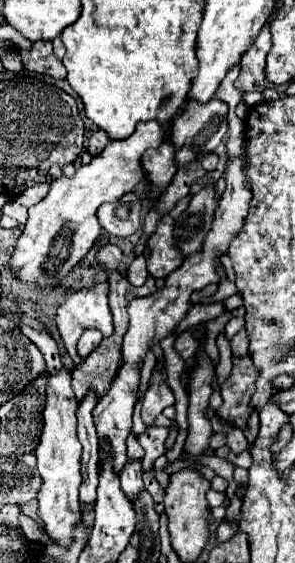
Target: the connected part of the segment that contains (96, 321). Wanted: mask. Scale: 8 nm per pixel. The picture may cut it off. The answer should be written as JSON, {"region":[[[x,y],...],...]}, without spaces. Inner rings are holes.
{"region":[[[107,283],[75,291],[57,309],[55,321],[74,365],[81,364],[83,360],[75,353],[75,343],[85,329],[99,329],[103,337],[109,337],[113,333],[113,319],[107,305]]]}

